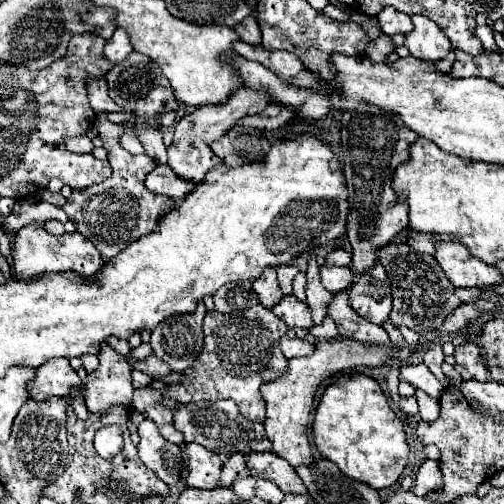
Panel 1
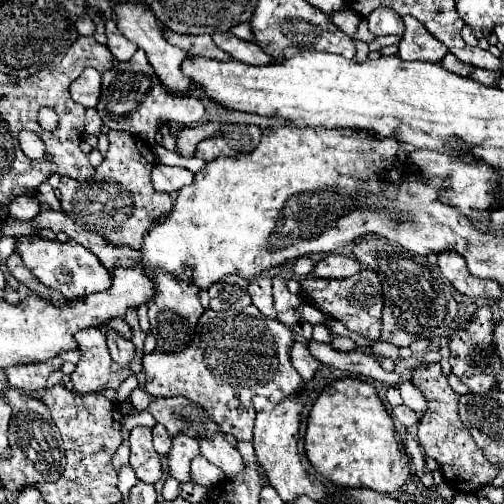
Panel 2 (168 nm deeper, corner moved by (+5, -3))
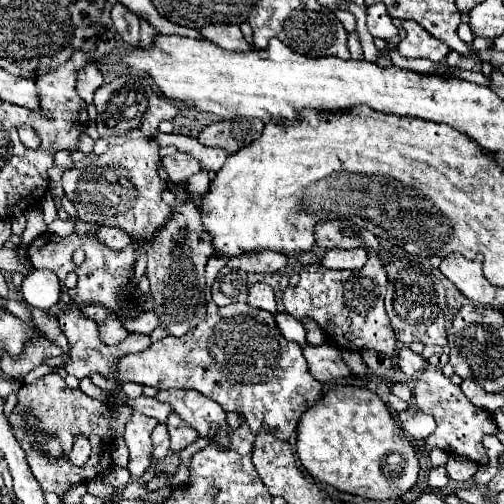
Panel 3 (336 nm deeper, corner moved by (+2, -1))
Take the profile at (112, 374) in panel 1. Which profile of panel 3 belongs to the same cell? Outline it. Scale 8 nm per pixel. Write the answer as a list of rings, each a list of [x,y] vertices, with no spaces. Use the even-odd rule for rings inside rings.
[[[72,303],[68,309],[62,309],[58,313],[58,321],[60,321],[60,329],[68,337],[68,345],[70,345],[70,353],[68,353],[68,361],[66,361],[64,369],[66,369],[68,375],[74,375],[78,379],[88,377],[90,373],[100,373],[100,375],[112,379],[114,373],[116,373],[114,363],[118,361],[118,357],[122,357],[126,353],[144,351],[144,349],[148,349],[152,345],[148,335],[138,335],[138,333],[130,333],[130,337],[124,339],[120,345],[114,345],[114,347],[104,345],[100,341],[100,337],[98,337],[98,325],[92,319],[84,317],[84,313],[80,313],[80,305],[76,305],[76,303]]]

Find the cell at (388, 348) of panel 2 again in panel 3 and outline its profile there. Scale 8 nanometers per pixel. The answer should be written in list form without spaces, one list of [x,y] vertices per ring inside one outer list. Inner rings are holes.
[[[402,347],[402,349],[398,351],[396,363],[398,363],[400,371],[402,371],[404,375],[408,375],[408,377],[412,377],[414,373],[422,371],[422,369],[424,369],[424,365],[426,365],[424,357],[422,357],[422,355],[418,355],[418,353],[414,353],[414,351],[410,351],[408,347]]]

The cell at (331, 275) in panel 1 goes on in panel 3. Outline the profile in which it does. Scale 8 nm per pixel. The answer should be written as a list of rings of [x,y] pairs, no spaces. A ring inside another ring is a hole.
[[[356,247],[356,249],[330,249],[326,251],[322,265],[328,269],[360,269],[366,263],[366,249]]]

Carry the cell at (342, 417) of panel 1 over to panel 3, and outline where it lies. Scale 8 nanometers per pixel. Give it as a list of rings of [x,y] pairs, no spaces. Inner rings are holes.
[[[334,385],[298,423],[296,451],[302,467],[320,483],[364,499],[398,499],[418,479],[418,457],[382,399],[364,387]]]

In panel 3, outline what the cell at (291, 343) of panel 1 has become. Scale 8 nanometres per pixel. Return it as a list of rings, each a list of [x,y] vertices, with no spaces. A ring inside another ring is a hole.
[[[324,343],[318,347],[304,345],[302,347],[304,357],[308,361],[310,373],[320,381],[320,383],[332,383],[336,379],[346,379],[350,377],[348,365],[342,361],[342,355],[336,347]]]

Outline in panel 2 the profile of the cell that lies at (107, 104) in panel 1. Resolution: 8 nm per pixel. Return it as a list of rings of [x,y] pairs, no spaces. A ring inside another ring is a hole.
[[[85,69],[71,85],[71,99],[83,107],[97,107],[101,95],[101,75],[95,69]]]

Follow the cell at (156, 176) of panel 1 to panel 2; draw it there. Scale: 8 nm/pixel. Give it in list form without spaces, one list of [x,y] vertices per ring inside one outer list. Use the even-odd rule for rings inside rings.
[[[155,165],[153,173],[151,173],[151,179],[153,179],[155,191],[171,193],[171,191],[179,191],[181,187],[193,183],[193,173],[189,169],[183,169],[183,167]]]

